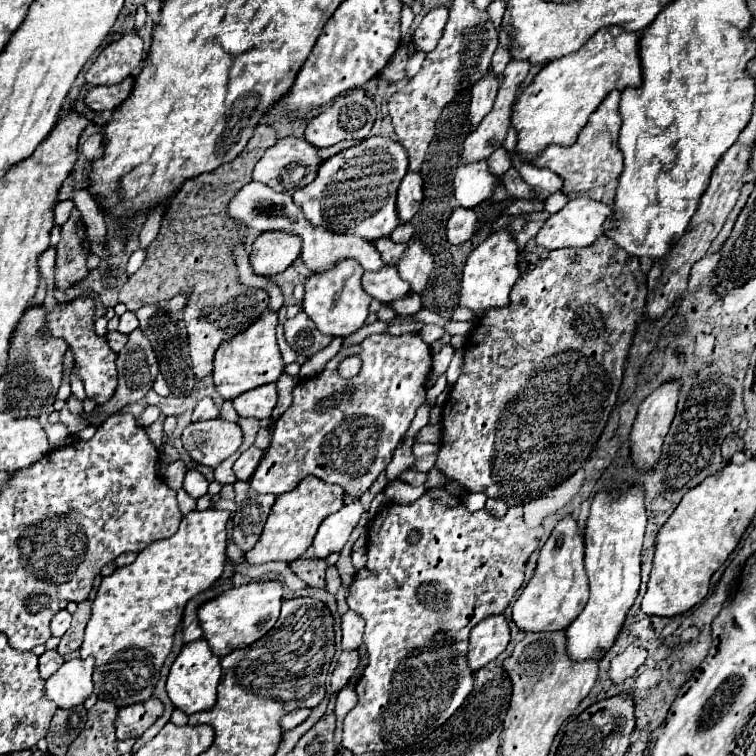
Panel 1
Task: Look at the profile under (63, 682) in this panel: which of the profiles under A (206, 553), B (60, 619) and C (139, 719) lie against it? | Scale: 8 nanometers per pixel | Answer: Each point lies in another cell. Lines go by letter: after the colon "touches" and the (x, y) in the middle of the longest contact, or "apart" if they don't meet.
A: touches (92, 671)
B: apart
C: apart

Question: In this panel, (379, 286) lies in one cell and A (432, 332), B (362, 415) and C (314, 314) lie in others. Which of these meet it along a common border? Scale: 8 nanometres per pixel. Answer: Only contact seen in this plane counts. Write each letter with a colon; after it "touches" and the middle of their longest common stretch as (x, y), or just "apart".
A: apart
B: apart
C: touches (363, 286)

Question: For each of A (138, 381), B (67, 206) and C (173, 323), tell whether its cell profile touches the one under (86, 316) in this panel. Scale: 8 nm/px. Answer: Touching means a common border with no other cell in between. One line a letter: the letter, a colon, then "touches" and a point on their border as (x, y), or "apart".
A: touches (116, 381)
B: apart
C: apart

